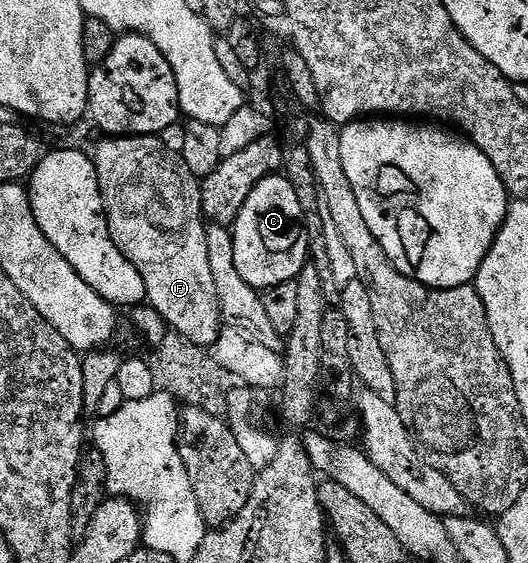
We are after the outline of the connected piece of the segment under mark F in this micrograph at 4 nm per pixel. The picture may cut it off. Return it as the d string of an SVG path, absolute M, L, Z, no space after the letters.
M113 136L103 138L103 141L99 144L99 149L93 152L93 159L95 169L99 174L99 188L103 191L103 202L107 209L107 223L111 226L111 237L115 240L115 245L123 251L123 255L135 265L135 269L143 276L150 307L155 308L176 333L191 339L193 343L199 344L203 349L210 349L219 341L219 333L224 331L225 328L225 319L220 308L218 288L215 285L213 270L210 269L209 250L207 249L208 225L205 223L203 214L203 190L200 177L195 176L193 170L189 170L189 166L183 161L182 155L169 150L169 146L159 136Z

